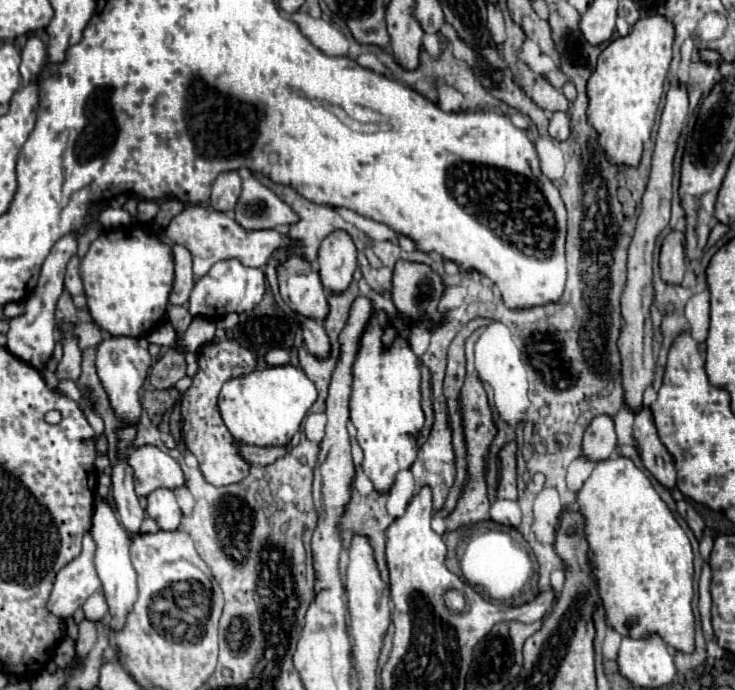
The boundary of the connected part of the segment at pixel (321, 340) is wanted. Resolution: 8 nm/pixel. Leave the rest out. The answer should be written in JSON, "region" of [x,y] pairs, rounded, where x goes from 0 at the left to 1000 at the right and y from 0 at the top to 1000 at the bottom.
{"region":[[[411,462],[408,477],[414,486],[414,497],[419,503],[419,512],[424,512],[430,517],[446,517],[449,497],[446,497],[446,486],[444,486],[441,474],[435,471],[435,465],[433,462]]]}

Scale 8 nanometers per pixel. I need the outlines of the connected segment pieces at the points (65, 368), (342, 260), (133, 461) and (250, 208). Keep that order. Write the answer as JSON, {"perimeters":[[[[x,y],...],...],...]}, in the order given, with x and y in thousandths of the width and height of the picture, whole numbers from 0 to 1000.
{"perimeters":[[[[90,483],[90,488],[84,491],[84,506],[87,517],[79,529],[76,546],[103,552],[109,546],[109,526],[112,526],[112,509],[106,503],[106,491],[98,483]]],[[[468,335],[446,341],[433,361],[435,404],[449,425],[465,425],[473,419],[479,399],[487,387],[484,358]]],[[[196,645],[180,651],[171,671],[182,683],[182,709],[185,717],[201,717],[215,706],[237,709],[239,703],[250,703],[250,688],[245,674],[223,654],[210,645]]],[[[337,257],[329,262],[329,283],[318,303],[318,317],[335,332],[367,332],[403,323],[405,312],[400,312],[400,306],[395,306],[365,271]]]]}

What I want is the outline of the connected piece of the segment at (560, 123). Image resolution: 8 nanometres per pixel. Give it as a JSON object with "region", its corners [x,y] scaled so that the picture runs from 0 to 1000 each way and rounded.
{"region":[[[756,161],[748,172],[748,199],[754,199],[756,204],[770,204],[776,196],[776,170],[773,164]]]}

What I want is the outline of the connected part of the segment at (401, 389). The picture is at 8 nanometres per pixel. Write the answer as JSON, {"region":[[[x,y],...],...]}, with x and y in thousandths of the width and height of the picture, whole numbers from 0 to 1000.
{"region":[[[520,451],[503,465],[498,486],[493,486],[487,520],[482,523],[482,555],[479,555],[479,575],[476,575],[476,610],[484,622],[487,645],[493,648],[495,668],[493,680],[501,694],[509,700],[514,714],[528,714],[539,688],[555,680],[566,665],[566,633],[577,619],[577,596],[571,590],[571,535],[566,526],[566,514],[561,512],[555,494],[550,488],[536,494],[531,509],[520,509],[520,474],[525,471],[528,454]]]}

